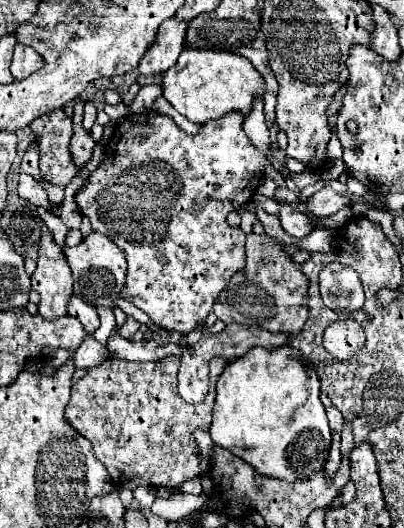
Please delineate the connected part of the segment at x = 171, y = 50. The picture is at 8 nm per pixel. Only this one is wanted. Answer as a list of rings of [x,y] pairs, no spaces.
[[[175,18],[165,20],[159,26],[155,42],[139,62],[141,74],[161,74],[175,66],[181,50],[185,48],[185,30],[187,22],[177,22]]]

